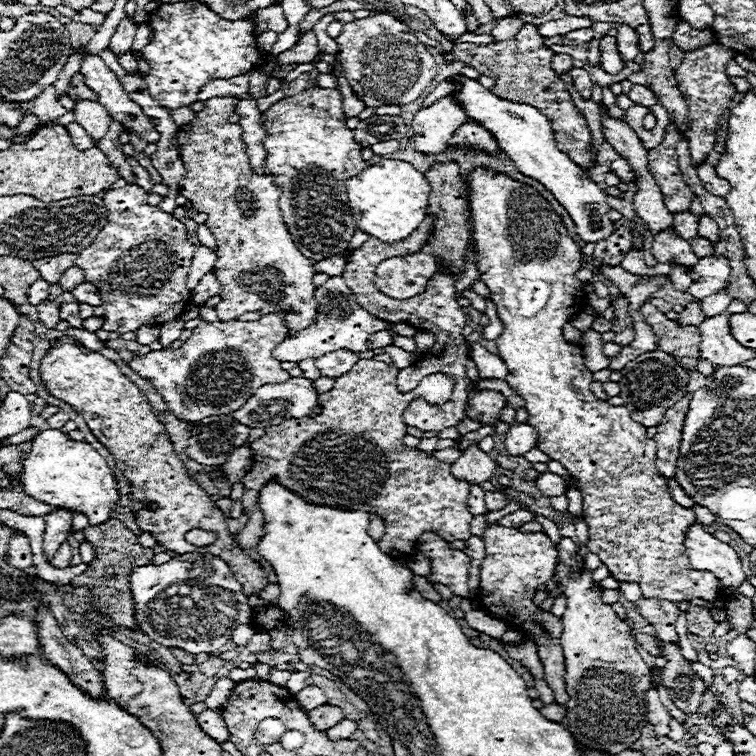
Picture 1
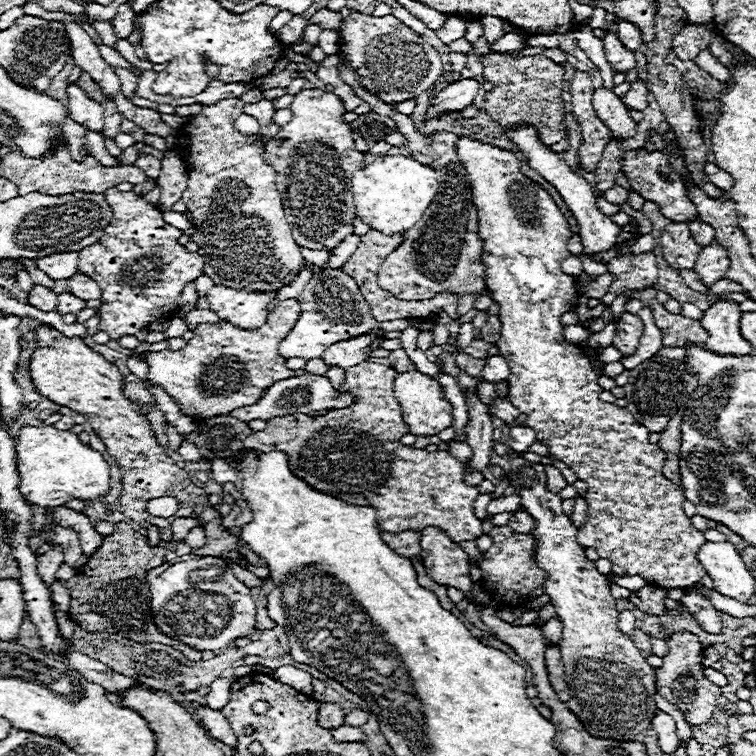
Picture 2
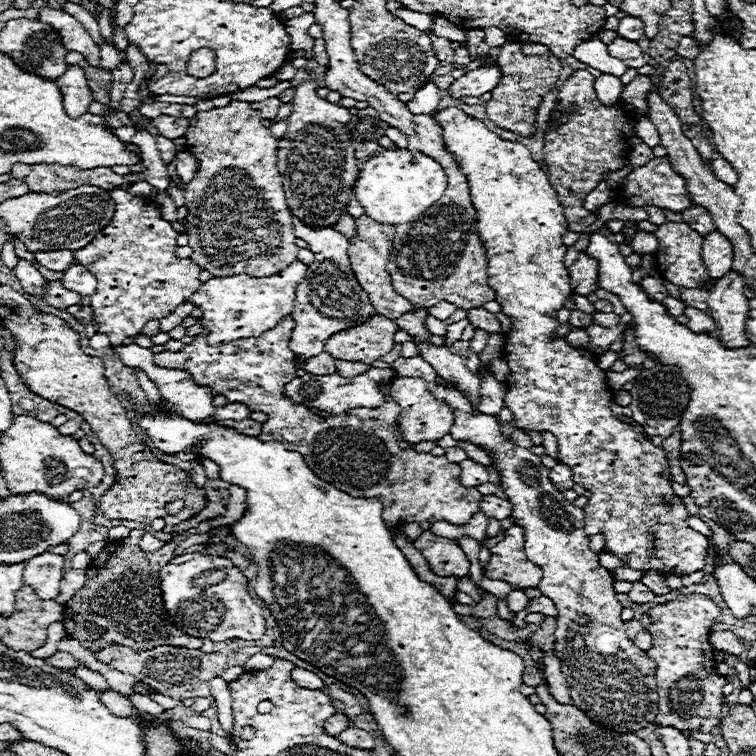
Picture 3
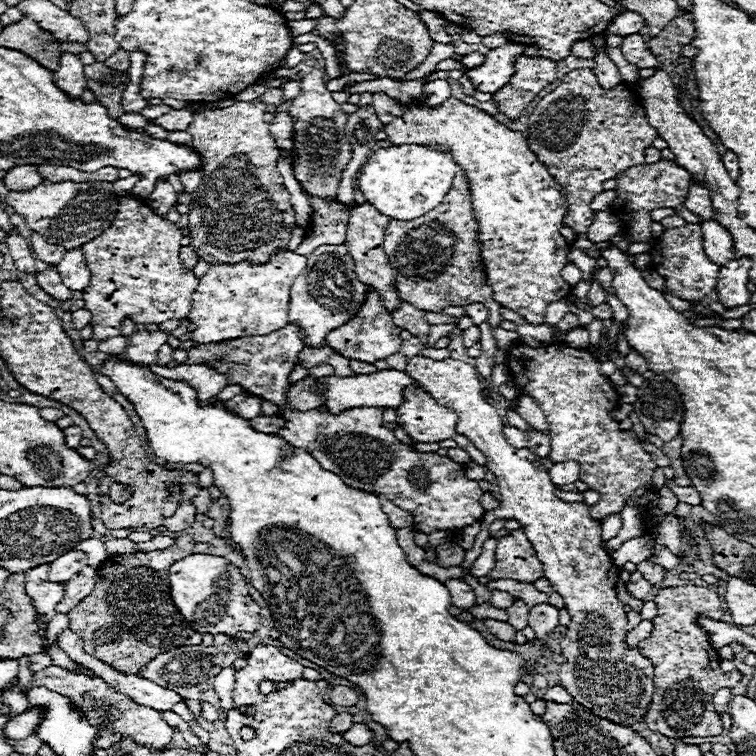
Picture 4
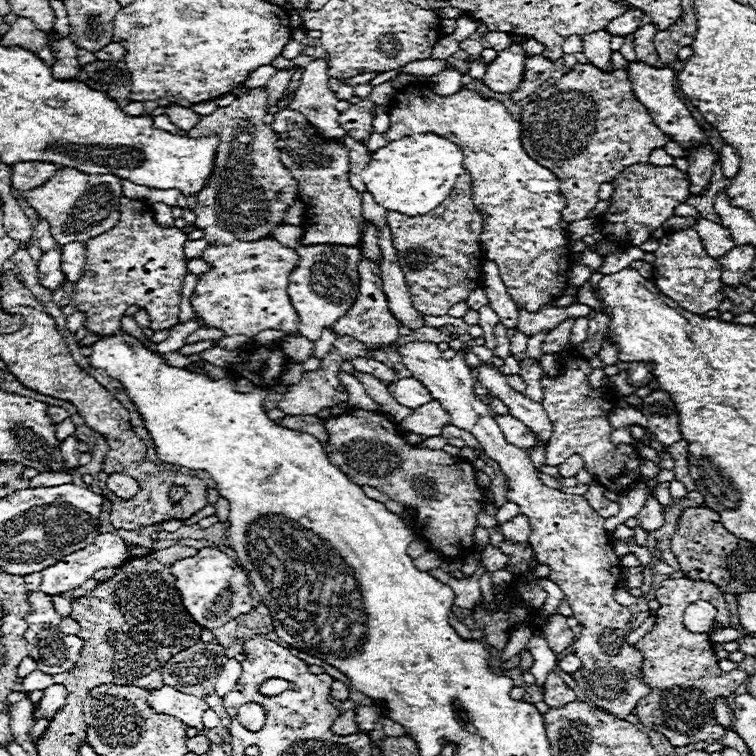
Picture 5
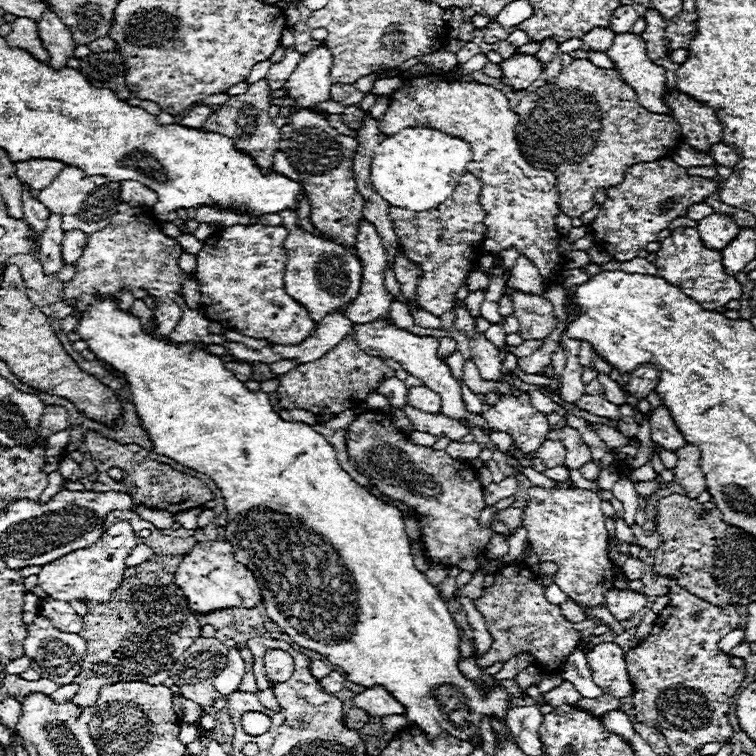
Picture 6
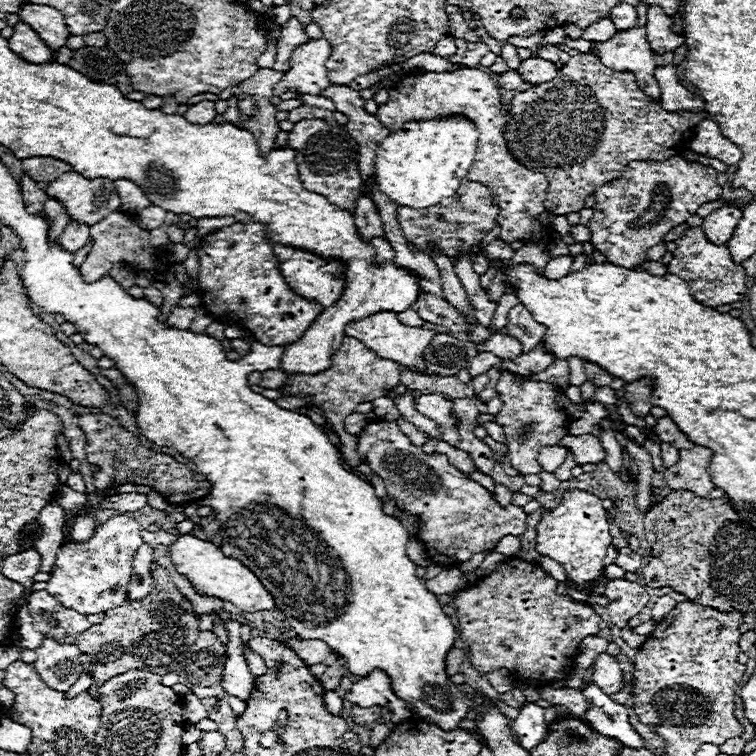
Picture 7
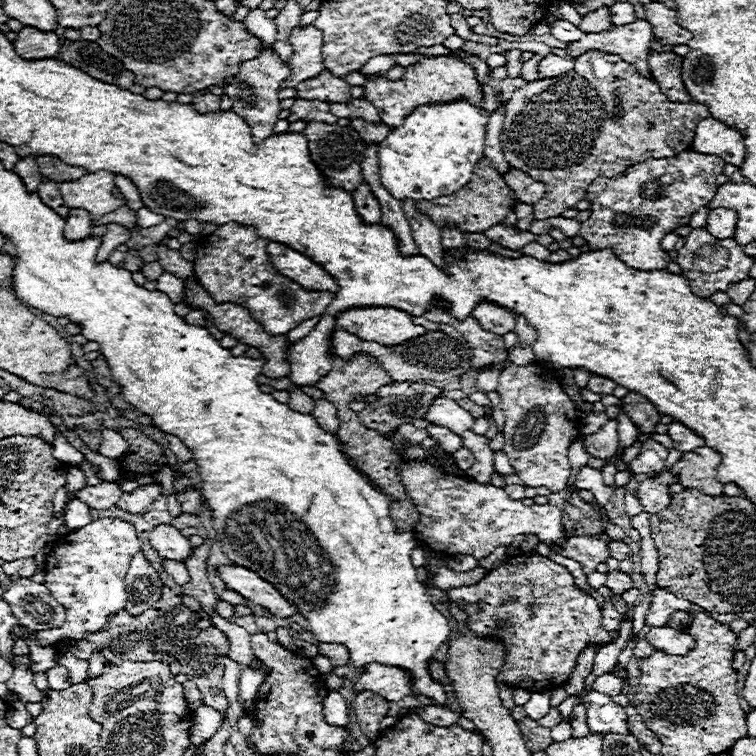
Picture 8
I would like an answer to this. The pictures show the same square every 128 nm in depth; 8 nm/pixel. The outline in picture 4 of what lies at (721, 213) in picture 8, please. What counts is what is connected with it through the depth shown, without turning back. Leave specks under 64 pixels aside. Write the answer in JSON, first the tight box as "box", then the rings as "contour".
{"box":[702,220,736,266],"contour":[[[716,220],[702,222],[702,232],[704,232],[704,250],[708,258],[712,258],[712,262],[722,266],[724,262],[730,262],[736,256],[732,236],[722,224],[718,224]]]}

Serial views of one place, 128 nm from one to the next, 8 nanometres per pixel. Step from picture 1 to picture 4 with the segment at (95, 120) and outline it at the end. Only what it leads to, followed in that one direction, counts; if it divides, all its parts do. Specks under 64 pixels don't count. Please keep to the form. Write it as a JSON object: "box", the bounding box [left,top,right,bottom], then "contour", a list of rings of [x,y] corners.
{"box":[52,52,86,98],"contour":[[[64,52],[60,56],[58,70],[54,70],[52,74],[54,74],[56,86],[60,86],[62,90],[68,90],[72,98],[80,98],[82,90],[86,88],[86,76],[84,76],[84,64],[76,54]]]}

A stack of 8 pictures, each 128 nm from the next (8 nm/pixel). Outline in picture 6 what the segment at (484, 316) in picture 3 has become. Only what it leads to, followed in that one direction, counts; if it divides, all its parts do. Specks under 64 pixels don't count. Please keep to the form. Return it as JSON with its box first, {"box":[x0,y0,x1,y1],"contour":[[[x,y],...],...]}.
{"box":[468,268,488,292],"contour":[[[476,268],[476,270],[472,272],[472,276],[468,278],[468,288],[470,288],[470,292],[474,292],[474,290],[486,290],[486,286],[488,286],[488,276],[486,276],[486,272],[482,272],[480,268]]]}

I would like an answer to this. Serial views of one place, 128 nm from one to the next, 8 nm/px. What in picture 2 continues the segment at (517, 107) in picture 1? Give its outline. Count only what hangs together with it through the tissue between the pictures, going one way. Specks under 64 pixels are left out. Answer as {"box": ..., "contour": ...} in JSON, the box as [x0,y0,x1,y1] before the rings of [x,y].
{"box":[506,126,620,256],"contour":[[[528,126],[528,128],[512,128],[512,130],[506,130],[506,132],[508,132],[510,140],[516,142],[516,144],[522,148],[522,152],[528,156],[528,164],[530,164],[536,172],[540,172],[546,180],[550,180],[550,184],[554,184],[554,186],[558,188],[560,196],[562,196],[564,202],[570,206],[572,214],[578,218],[578,228],[580,228],[578,234],[582,236],[584,252],[592,256],[592,254],[606,252],[606,250],[614,248],[616,238],[618,238],[618,234],[620,234],[620,226],[616,226],[608,216],[604,216],[604,214],[598,212],[598,208],[596,208],[598,196],[594,194],[592,186],[590,186],[584,178],[580,178],[576,172],[572,172],[566,162],[558,160],[558,156],[556,156],[552,150],[548,150],[548,146],[544,146],[544,144],[538,140],[538,134],[536,134],[534,126]]]}

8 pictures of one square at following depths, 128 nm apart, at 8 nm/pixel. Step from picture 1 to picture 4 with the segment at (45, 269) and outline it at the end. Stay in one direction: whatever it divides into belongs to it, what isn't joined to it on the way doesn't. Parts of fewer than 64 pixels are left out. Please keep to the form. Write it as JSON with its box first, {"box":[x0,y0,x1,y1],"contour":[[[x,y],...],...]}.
{"box":[30,234,66,264],"contour":[[[32,234],[32,236],[30,236],[30,242],[32,242],[32,250],[36,252],[38,260],[42,260],[42,262],[46,262],[46,264],[56,264],[56,262],[60,262],[60,258],[64,258],[64,254],[66,254],[66,248],[64,248],[64,246],[48,244],[42,234]]]}

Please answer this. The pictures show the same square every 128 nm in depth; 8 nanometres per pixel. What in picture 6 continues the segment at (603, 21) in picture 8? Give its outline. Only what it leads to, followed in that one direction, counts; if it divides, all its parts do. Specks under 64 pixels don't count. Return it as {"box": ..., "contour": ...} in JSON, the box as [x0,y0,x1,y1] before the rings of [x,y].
{"box":[582,28,616,52],"contour":[[[600,28],[590,30],[590,32],[584,34],[584,38],[582,38],[582,42],[584,42],[582,50],[598,50],[598,52],[606,52],[608,46],[612,44],[614,36],[616,36],[616,34],[614,34],[610,28],[604,28],[604,30],[600,30]]]}

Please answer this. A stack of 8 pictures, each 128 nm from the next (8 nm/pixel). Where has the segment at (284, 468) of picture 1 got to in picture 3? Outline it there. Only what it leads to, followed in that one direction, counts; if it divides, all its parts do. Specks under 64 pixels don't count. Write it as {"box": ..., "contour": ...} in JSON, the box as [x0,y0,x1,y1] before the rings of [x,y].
{"box":[154,316,480,530],"contour":[[[288,316],[276,330],[258,338],[240,338],[224,346],[208,346],[204,334],[198,334],[192,344],[180,352],[160,352],[154,356],[156,366],[180,368],[194,376],[200,386],[212,386],[212,396],[224,394],[228,402],[244,402],[250,410],[266,412],[268,422],[258,438],[284,442],[288,450],[306,456],[308,466],[326,482],[352,496],[380,498],[384,504],[386,526],[402,522],[416,522],[422,530],[430,530],[434,522],[450,522],[454,526],[466,524],[480,512],[480,492],[474,486],[460,484],[460,464],[452,464],[446,456],[432,456],[416,452],[398,442],[394,424],[398,422],[400,406],[386,396],[380,408],[354,408],[336,416],[322,418],[308,406],[292,402],[284,396],[284,386],[296,378],[294,358],[288,342],[294,330],[292,316]]]}

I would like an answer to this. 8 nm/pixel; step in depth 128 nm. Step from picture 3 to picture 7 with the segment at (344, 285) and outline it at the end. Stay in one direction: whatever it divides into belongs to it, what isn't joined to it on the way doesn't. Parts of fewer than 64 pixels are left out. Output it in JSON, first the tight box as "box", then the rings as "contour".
{"box":[272,244,344,308],"contour":[[[274,244],[272,250],[278,258],[280,274],[284,274],[284,280],[288,282],[288,286],[292,286],[292,290],[296,290],[296,294],[304,294],[304,298],[318,298],[318,302],[324,302],[324,308],[334,304],[342,296],[342,292],[344,292],[344,266],[340,262],[320,258],[312,252],[282,246],[282,244]]]}

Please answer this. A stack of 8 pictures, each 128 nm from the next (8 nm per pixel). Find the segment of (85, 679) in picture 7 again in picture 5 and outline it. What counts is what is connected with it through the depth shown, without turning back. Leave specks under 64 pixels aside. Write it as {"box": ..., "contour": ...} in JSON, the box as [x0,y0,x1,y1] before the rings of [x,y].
{"box":[36,684,66,718],"contour":[[[52,684],[50,688],[44,690],[44,698],[36,710],[36,718],[48,718],[52,716],[54,712],[58,712],[64,702],[66,702],[66,688],[64,686],[58,686],[58,684]]]}

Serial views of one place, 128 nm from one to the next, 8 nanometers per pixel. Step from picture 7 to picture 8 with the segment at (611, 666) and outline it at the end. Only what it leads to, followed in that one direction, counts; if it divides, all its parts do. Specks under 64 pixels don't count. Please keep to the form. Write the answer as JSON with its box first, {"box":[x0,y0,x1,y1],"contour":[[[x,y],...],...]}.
{"box":[594,672,622,696],"contour":[[[606,672],[606,674],[602,674],[602,676],[598,676],[598,678],[594,680],[594,688],[600,690],[602,694],[618,696],[618,694],[622,692],[622,680],[620,680],[616,674]]]}

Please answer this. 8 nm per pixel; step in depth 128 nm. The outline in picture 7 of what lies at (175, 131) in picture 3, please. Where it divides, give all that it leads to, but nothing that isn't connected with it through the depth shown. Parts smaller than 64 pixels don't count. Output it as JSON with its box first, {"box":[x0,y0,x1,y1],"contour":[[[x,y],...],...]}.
{"box":[184,100,218,124],"contour":[[[204,100],[204,102],[198,102],[198,104],[190,106],[184,116],[186,116],[190,122],[196,122],[196,124],[208,124],[208,122],[212,122],[212,120],[218,116],[218,112],[216,112],[216,108],[214,108],[214,102]]]}

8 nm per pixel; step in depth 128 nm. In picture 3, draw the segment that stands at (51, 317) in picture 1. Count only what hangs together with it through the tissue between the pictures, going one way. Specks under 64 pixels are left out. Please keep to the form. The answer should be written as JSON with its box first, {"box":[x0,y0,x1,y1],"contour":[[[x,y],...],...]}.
{"box":[14,258,44,298],"contour":[[[18,258],[18,264],[14,266],[14,274],[18,276],[22,288],[24,288],[28,294],[32,294],[32,296],[36,296],[36,298],[42,298],[42,294],[44,294],[44,278],[42,278],[42,274],[36,270],[36,266],[32,266],[32,264],[30,264],[28,260],[24,260],[24,258]]]}

